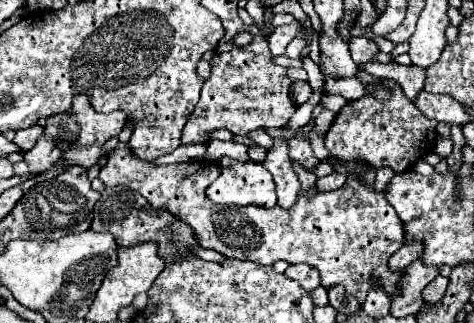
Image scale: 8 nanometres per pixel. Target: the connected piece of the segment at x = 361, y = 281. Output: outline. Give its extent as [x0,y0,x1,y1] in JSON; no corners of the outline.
[98,144,402,304]

